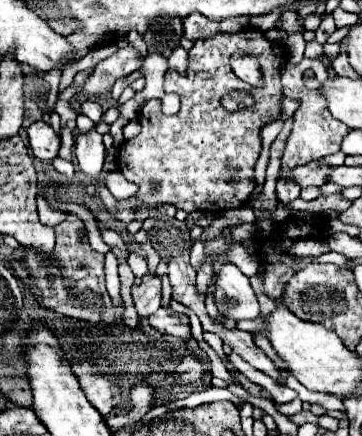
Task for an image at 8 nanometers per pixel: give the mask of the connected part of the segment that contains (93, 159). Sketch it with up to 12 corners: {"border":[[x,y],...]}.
{"border":[[95,130],[75,138],[83,174],[99,178],[105,160],[103,136]]}

